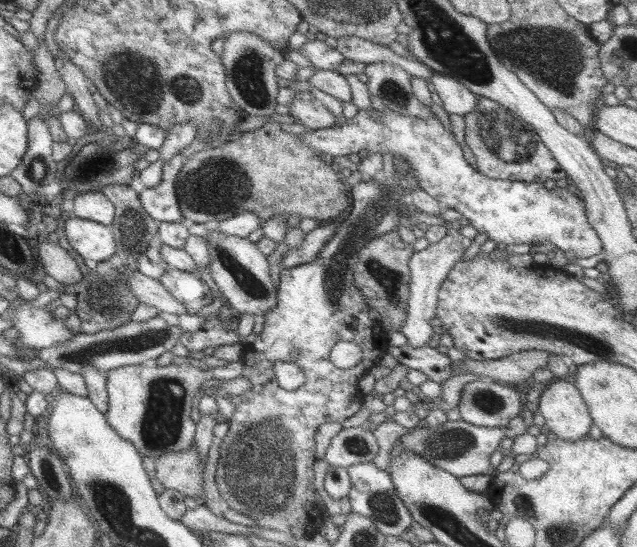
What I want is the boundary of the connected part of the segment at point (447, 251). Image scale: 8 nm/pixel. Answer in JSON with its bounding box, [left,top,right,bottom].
[400,227,472,348]

